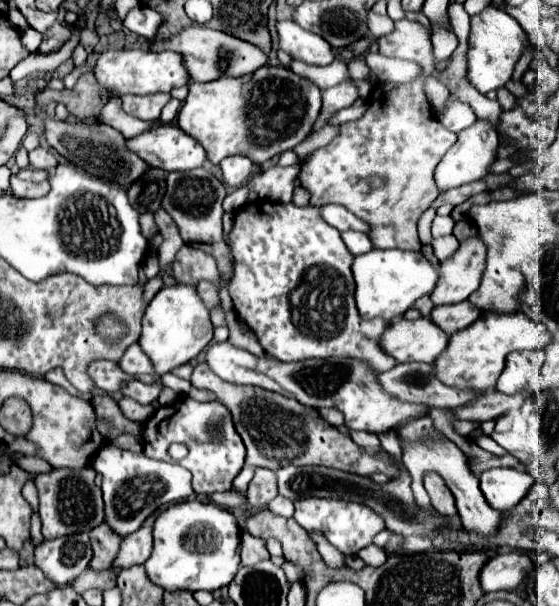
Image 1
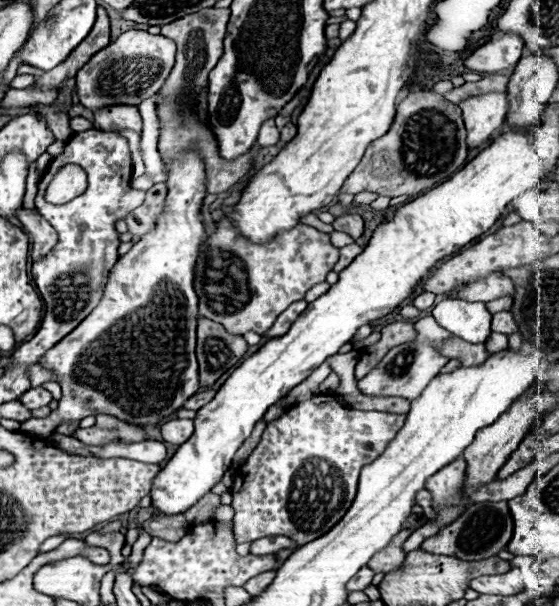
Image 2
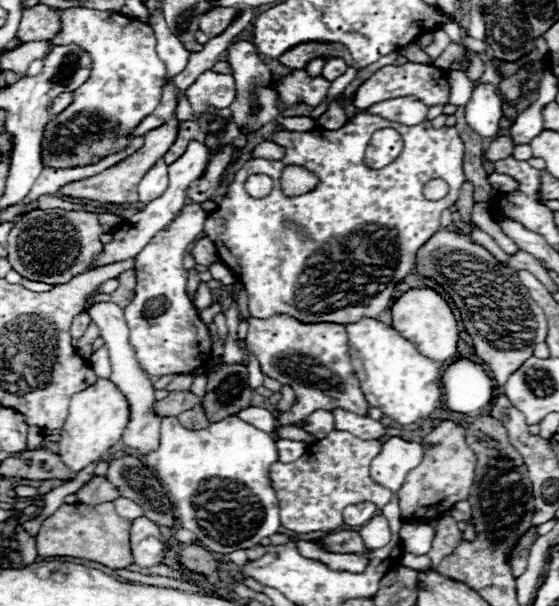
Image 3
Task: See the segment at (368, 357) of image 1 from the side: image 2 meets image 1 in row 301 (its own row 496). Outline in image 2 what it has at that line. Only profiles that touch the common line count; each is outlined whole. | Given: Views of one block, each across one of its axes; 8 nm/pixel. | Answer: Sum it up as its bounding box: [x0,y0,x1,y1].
[230,396,406,544]

